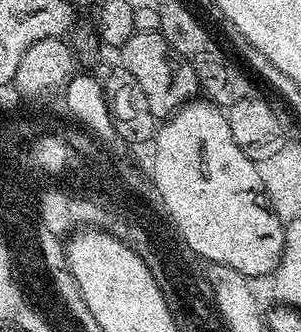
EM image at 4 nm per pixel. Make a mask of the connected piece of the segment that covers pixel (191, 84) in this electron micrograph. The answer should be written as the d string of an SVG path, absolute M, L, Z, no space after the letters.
M136 30L123 46L118 47L117 54L123 61L120 62L122 69L133 72L145 96L149 96L149 108L153 108L156 119L166 119L200 93L199 77L193 64L181 57L160 33Z

